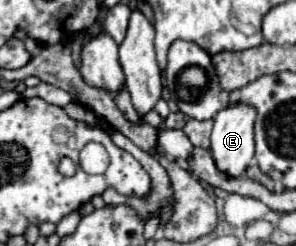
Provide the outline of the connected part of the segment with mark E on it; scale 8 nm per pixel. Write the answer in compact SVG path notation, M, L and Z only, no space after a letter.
M228 105L222 111L218 111L214 119L214 129L212 129L212 147L210 153L214 157L216 167L230 175L238 177L246 171L246 167L254 159L254 119L256 119L256 107L254 105Z

